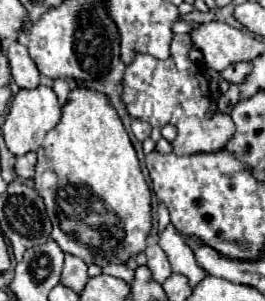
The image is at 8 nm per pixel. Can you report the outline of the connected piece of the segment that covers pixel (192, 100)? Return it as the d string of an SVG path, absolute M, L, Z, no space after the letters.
M176 34L170 42L170 56L158 60L150 54L136 54L136 58L126 66L122 80L122 100L132 118L144 120L154 128L174 124L178 136L172 142L176 154L196 154L218 152L224 148L224 142L233 136L235 126L229 114L215 111L208 118L210 90L202 70L188 58L190 38L188 34Z

